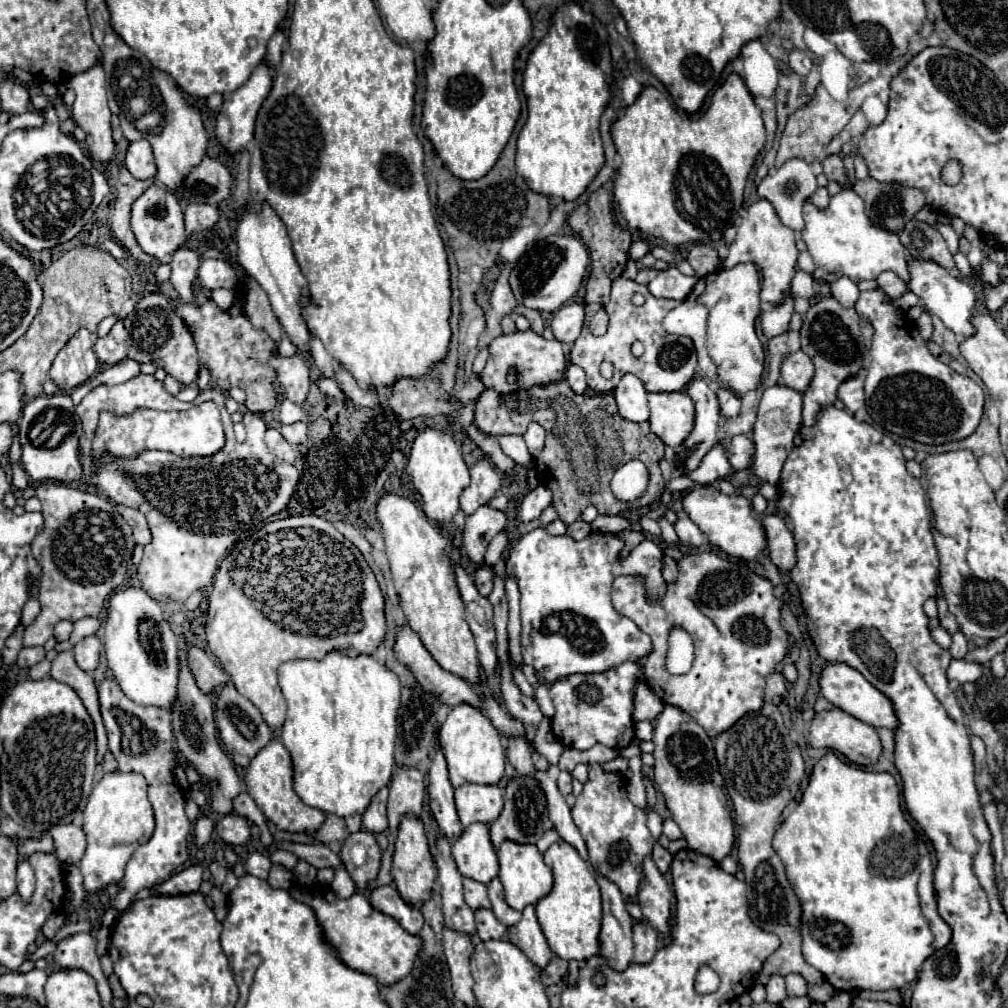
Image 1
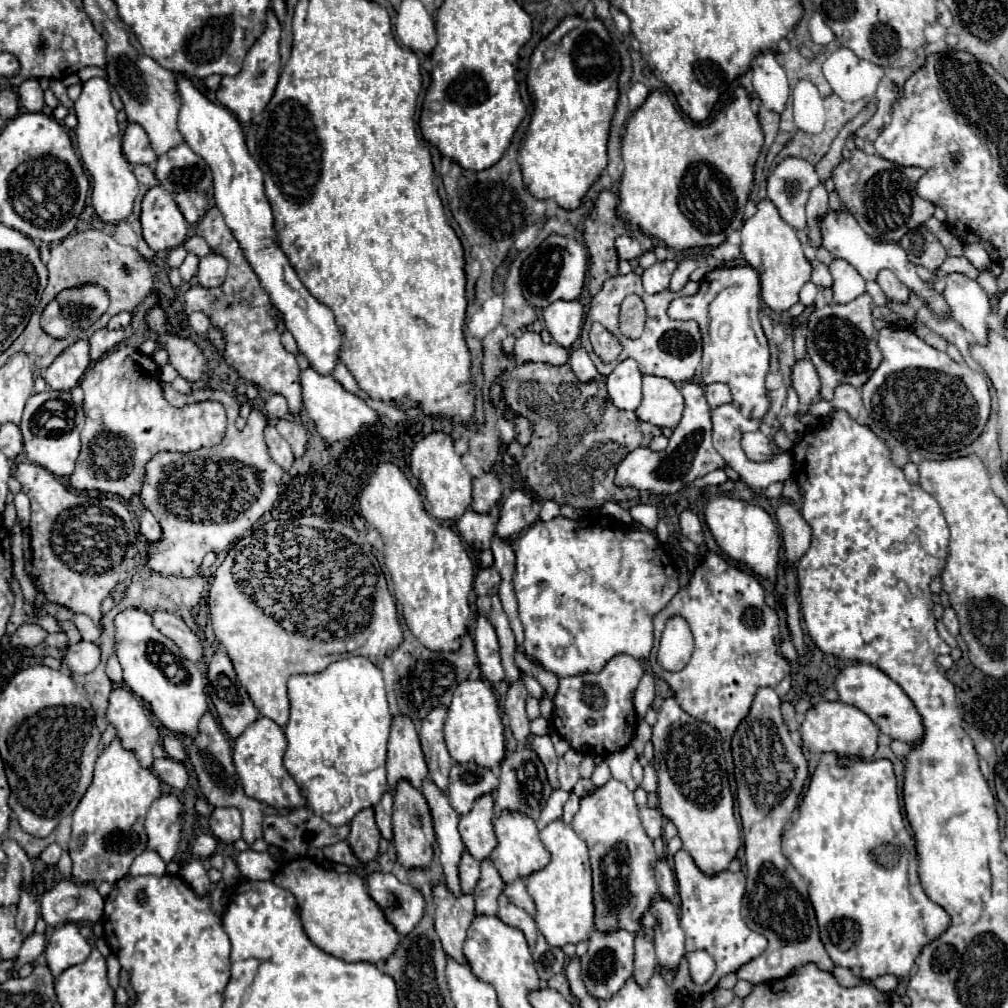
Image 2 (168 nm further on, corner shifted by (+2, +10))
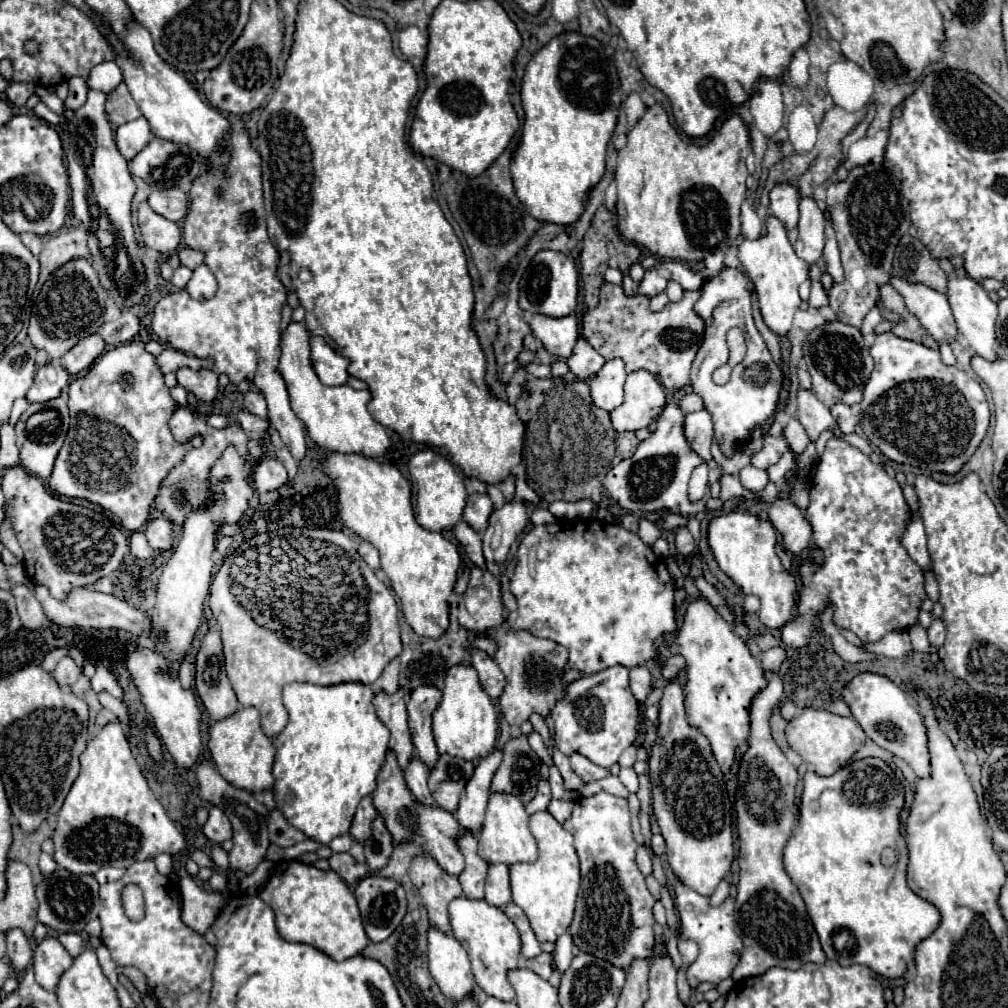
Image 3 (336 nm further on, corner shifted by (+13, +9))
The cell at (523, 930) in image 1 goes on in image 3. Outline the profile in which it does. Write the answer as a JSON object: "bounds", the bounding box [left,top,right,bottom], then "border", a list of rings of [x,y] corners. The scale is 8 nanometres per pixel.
{"bounds":[486,865,512,907],"border":[[[490,865],[488,869],[488,879],[486,879],[486,903],[494,907],[504,907],[512,901],[512,891],[510,891],[510,873],[508,865]]]}

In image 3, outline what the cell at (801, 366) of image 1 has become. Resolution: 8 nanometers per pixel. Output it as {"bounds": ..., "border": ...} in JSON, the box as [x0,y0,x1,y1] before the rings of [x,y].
{"bounds":[796,389,834,441],"border":[[[798,389],[796,393],[796,399],[798,399],[798,413],[796,417],[800,419],[800,423],[804,425],[808,437],[812,441],[818,439],[818,435],[824,431],[824,429],[832,429],[834,425],[834,419],[830,415],[830,409],[824,407],[810,389]]]}

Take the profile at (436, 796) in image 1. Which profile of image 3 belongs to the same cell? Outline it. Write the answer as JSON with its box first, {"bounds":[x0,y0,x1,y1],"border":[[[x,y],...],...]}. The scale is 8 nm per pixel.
{"bounds":[408,687,442,769],"border":[[[418,687],[408,699],[408,727],[418,759],[434,769],[438,761],[438,749],[432,735],[432,713],[440,705],[442,693],[436,687]]]}

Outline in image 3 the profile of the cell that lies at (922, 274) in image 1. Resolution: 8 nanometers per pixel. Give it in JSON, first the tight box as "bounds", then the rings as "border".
{"bounds":[946,277,996,359],"border":[[[950,277],[948,279],[948,291],[946,291],[948,303],[952,307],[958,333],[966,337],[970,349],[978,353],[984,359],[996,359],[994,353],[994,343],[996,343],[996,333],[994,333],[994,321],[996,321],[996,303],[988,297],[988,293],[982,289],[978,281],[972,277]]]}

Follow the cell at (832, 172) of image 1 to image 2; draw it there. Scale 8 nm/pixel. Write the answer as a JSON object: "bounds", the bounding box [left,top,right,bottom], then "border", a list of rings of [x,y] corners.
{"bounds":[833,148,935,242],"border":[[[855,148],[851,160],[845,160],[835,168],[833,182],[843,208],[871,238],[877,242],[899,242],[903,234],[927,222],[935,212],[935,206],[915,192],[917,180],[921,176],[921,168],[895,166],[877,154],[869,156],[863,150]]]}

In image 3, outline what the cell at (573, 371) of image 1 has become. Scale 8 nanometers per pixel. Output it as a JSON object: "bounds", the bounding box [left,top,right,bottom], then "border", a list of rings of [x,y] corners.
{"bounds":[566,339,606,379],"border":[[[578,339],[574,349],[572,349],[572,355],[566,359],[568,367],[570,367],[570,373],[576,377],[576,379],[590,379],[596,375],[596,371],[606,363],[592,347],[588,341],[584,339]]]}

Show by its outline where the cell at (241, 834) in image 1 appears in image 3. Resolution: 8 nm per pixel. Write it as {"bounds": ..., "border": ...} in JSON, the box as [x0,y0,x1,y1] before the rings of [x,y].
{"bounds":[202,807,232,843],"border":[[[212,807],[210,809],[210,815],[208,815],[208,821],[206,825],[202,827],[204,835],[212,841],[212,843],[222,843],[226,839],[232,837],[232,825],[228,821],[228,817],[218,809],[218,807]]]}

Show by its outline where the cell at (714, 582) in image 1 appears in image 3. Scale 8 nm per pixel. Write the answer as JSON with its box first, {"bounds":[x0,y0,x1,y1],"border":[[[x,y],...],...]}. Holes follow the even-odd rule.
{"bounds":[654,597,768,773],"border":[[[704,597],[684,603],[684,613],[678,619],[678,637],[676,633],[660,635],[654,641],[654,649],[664,663],[672,655],[686,659],[686,718],[708,737],[714,757],[726,773],[734,763],[736,747],[748,739],[748,707],[756,691],[768,685],[760,659],[750,653],[746,641]],[[670,637],[674,637],[674,643],[668,643]]]}

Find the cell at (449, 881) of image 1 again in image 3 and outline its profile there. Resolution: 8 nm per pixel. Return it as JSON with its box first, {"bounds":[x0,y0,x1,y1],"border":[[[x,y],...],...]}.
{"bounds":[404,757,436,807],"border":[[[414,757],[404,771],[404,777],[406,777],[406,783],[418,803],[428,805],[428,807],[436,807],[436,801],[432,799],[432,793],[428,789],[428,773],[430,771],[424,767],[424,763],[420,763],[420,759]]]}

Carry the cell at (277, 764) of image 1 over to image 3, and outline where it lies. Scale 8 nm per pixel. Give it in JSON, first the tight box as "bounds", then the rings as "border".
{"bounds":[208,707,276,793],"border":[[[254,707],[236,711],[232,717],[212,723],[208,749],[210,749],[212,761],[216,763],[218,771],[222,773],[222,777],[228,783],[232,783],[248,793],[260,793],[260,791],[274,787],[272,765],[274,765],[276,749],[274,749],[272,741],[260,729],[260,713]]]}

